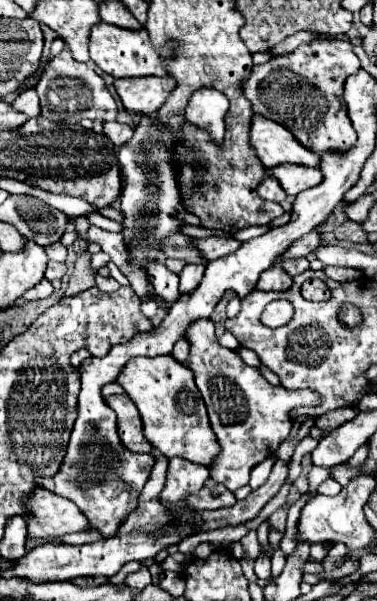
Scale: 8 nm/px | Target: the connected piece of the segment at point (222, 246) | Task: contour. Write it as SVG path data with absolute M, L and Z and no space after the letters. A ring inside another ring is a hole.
M208 237L208 239L196 239L196 247L204 253L208 261L226 257L228 253L234 253L234 249L240 249L242 243L236 239L224 239L224 237Z

